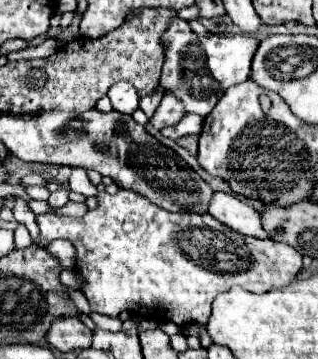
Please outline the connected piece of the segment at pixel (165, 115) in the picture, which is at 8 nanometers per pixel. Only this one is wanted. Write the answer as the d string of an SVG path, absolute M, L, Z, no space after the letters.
M167 93L167 95L163 97L161 105L157 107L155 115L149 119L149 123L151 123L153 127L161 129L161 127L169 127L169 125L179 123L183 115L185 115L185 113L183 113L181 101L179 101L177 97L173 97L173 95L169 95L169 93Z

